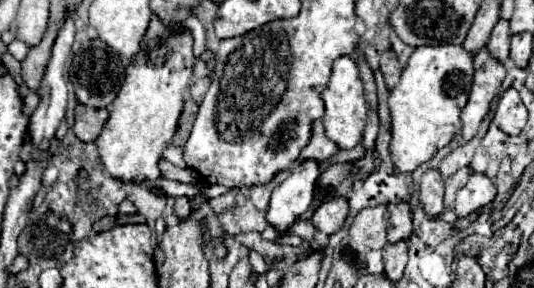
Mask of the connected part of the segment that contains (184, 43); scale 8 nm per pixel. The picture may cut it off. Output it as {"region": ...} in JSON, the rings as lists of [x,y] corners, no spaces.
{"region":[[[149,26],[139,54],[125,70],[127,78],[111,104],[109,120],[95,140],[99,160],[113,178],[121,182],[161,178],[157,164],[175,134],[175,126],[183,110],[183,90],[189,86],[191,66],[195,62],[191,48],[193,36],[187,30],[171,36],[163,26]]]}

